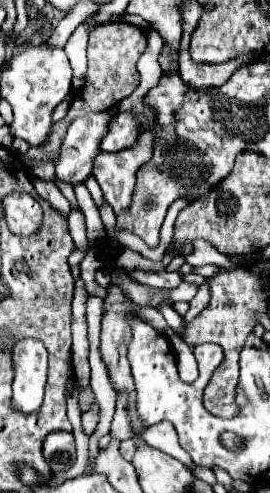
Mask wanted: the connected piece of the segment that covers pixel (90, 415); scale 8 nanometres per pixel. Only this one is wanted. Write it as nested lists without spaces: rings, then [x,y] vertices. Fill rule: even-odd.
[[[92,403],[92,409],[82,415],[82,427],[84,427],[86,435],[92,435],[92,431],[96,429],[96,425],[98,425],[98,413],[100,413],[98,403]]]

